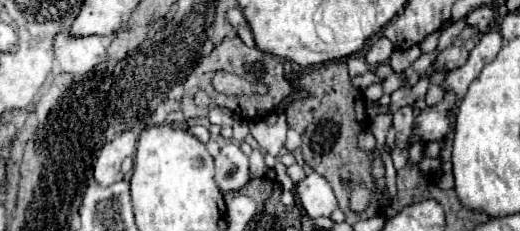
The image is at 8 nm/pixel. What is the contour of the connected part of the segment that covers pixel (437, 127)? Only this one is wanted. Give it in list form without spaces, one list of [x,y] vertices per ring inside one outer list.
[[[445,93],[445,99],[439,105],[427,107],[419,117],[415,117],[415,131],[411,135],[411,141],[423,139],[423,141],[439,141],[449,131],[449,119],[447,111],[457,103],[453,93]]]

